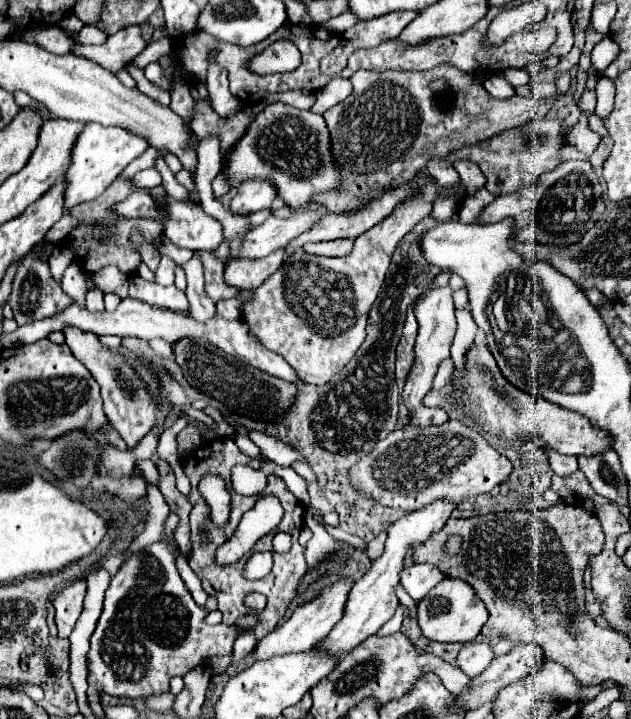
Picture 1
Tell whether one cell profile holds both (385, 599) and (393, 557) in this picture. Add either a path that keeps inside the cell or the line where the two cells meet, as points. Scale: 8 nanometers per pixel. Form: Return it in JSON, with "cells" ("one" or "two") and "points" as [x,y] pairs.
{"cells":"one","points":[[388,578]]}

